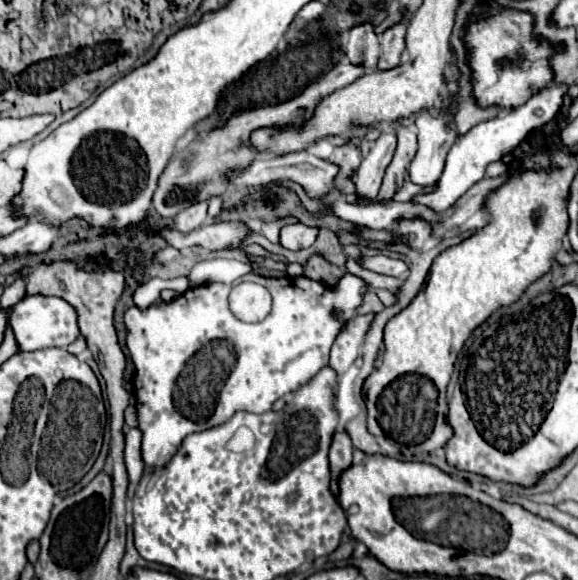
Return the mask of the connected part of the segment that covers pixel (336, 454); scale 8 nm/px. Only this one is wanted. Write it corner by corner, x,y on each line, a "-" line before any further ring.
335,433
331,451
329,451
329,467
331,467
331,493
337,497
339,493
339,477
345,469
351,467
351,453
353,445
349,441
347,433

